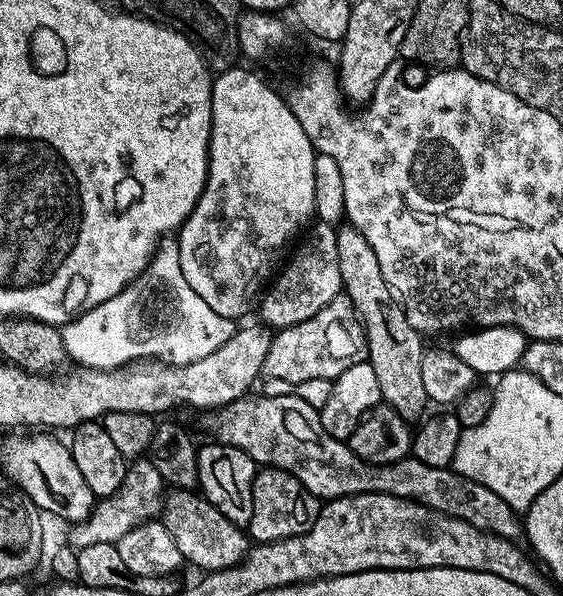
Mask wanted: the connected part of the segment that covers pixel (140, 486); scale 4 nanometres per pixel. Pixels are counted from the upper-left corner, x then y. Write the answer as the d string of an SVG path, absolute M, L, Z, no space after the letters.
M137 459L125 470L125 478L119 487L109 497L102 497L93 506L93 512L83 521L76 522L69 533L68 544L78 550L91 547L91 543L107 543L112 545L127 531L145 521L152 521L162 512L163 498L166 496L167 486L160 469L156 469L149 459Z

